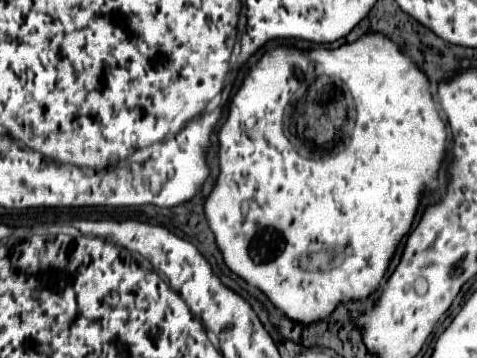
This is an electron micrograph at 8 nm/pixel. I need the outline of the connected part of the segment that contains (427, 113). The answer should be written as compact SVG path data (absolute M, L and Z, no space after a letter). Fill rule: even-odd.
M364 33L354 43L346 43L346 45L340 45L338 49L330 49L330 51L322 49L322 47L298 51L296 45L278 45L278 47L266 51L248 69L240 89L236 91L236 95L232 97L232 101L228 105L228 117L218 131L218 177L214 181L210 195L204 201L204 215L206 215L210 231L214 233L216 247L220 249L226 267L234 275L242 277L248 285L260 289L268 297L268 301L276 309L280 309L292 323L308 327L310 323L318 323L318 321L326 319L328 315L332 315L338 305L342 305L346 301L364 301L370 293L374 293L378 289L402 237L412 227L412 221L420 209L422 195L428 189L432 189L432 185L438 179L438 171L442 167L442 161L446 159L446 151L448 151L448 133L446 133L446 125L444 125L444 121L436 109L436 101L430 93L428 77L392 39L384 37L382 33L370 33L370 35ZM314 75L336 75L338 79L342 79L348 85L348 89L354 97L354 105L356 105L356 125L354 125L350 143L346 145L344 151L330 155L330 157L324 157L324 159L301 157L301 145L292 145L287 138L285 128L291 127L287 125L292 125L292 122L283 122L286 108L290 105L296 89L300 87L302 81L306 81Z

